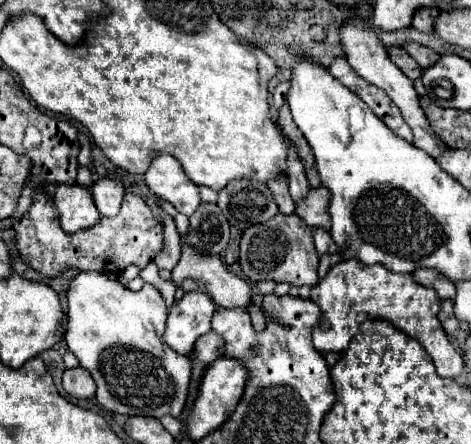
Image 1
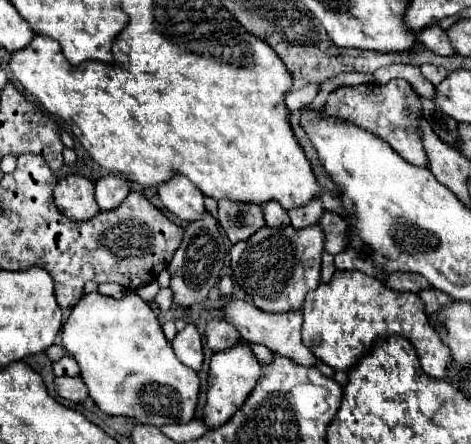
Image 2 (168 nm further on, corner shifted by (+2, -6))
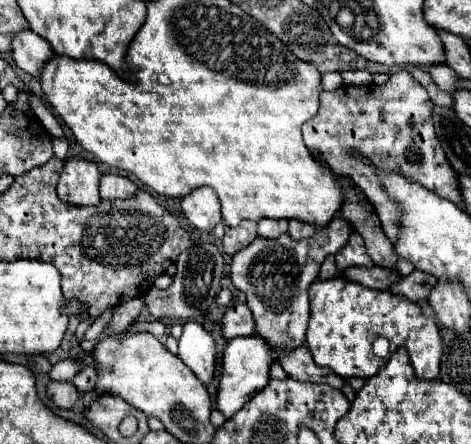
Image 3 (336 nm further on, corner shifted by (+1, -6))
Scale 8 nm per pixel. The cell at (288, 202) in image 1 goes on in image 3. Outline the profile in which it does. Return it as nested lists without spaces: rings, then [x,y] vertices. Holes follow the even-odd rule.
[[[261,218],[259,220],[259,230],[257,234],[261,238],[279,238],[281,234],[287,232],[289,220],[273,220],[273,218]]]

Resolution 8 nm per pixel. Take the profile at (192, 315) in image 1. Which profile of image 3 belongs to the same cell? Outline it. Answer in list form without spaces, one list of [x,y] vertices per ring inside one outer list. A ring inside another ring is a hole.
[[[189,320],[183,326],[177,356],[195,372],[201,382],[211,382],[215,370],[215,342],[211,334],[195,320]]]

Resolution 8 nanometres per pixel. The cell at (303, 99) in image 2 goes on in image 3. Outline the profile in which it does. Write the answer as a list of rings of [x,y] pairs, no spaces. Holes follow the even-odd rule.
[[[325,72],[323,74],[321,90],[337,90],[339,86],[343,86],[343,78],[339,72]]]

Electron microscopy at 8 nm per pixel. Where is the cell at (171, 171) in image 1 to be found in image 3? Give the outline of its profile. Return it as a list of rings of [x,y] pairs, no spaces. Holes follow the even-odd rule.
[[[209,186],[197,188],[195,192],[179,198],[181,210],[187,220],[205,232],[211,232],[217,222],[221,222],[221,208],[215,192]]]

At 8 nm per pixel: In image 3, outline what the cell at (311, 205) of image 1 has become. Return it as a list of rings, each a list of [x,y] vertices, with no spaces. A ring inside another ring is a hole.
[[[357,232],[349,234],[347,244],[335,254],[335,262],[337,262],[337,268],[341,272],[347,270],[347,268],[351,268],[351,266],[371,266],[373,264],[371,258],[365,252],[363,238]]]

